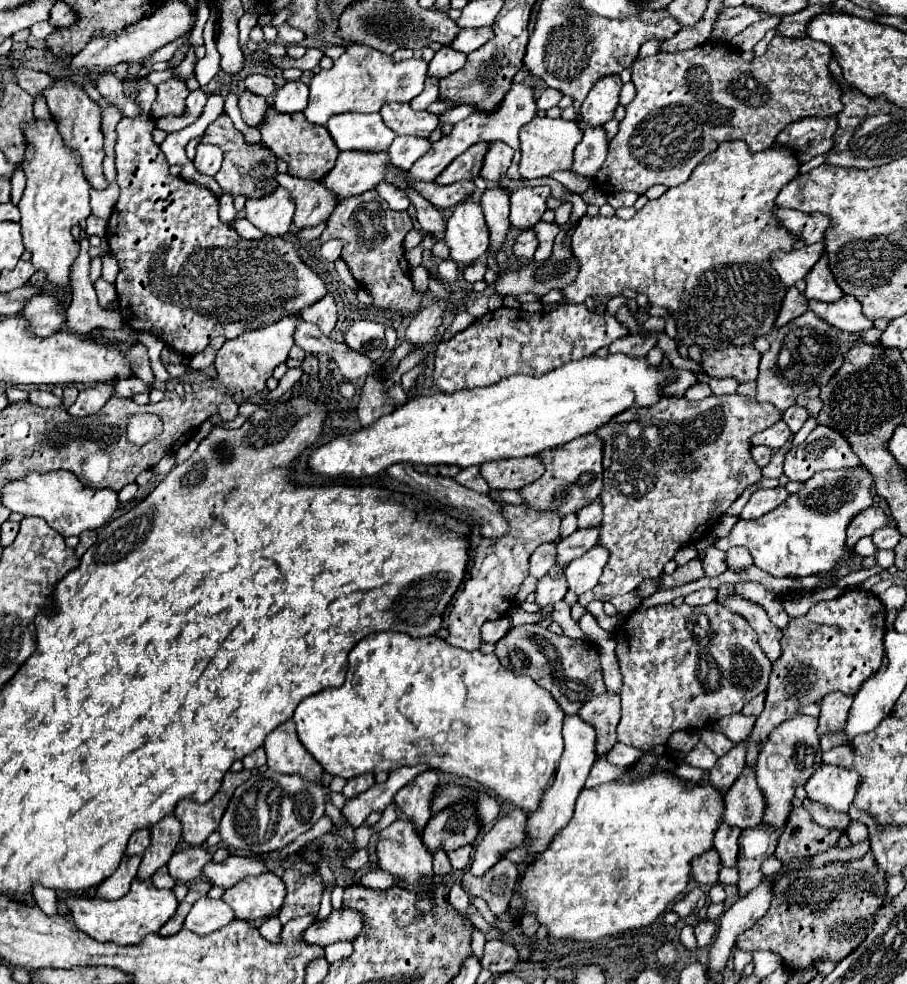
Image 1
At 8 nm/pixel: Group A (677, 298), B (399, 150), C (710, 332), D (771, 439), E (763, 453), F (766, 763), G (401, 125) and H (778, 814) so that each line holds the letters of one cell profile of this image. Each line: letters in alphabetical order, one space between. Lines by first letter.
A C
B
D
E
F H
G

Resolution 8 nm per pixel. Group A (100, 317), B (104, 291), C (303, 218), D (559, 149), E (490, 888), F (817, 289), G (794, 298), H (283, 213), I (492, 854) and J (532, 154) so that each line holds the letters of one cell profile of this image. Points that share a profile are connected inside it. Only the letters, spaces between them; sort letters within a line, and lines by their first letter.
A
B
C
D J
E
F
G
H
I

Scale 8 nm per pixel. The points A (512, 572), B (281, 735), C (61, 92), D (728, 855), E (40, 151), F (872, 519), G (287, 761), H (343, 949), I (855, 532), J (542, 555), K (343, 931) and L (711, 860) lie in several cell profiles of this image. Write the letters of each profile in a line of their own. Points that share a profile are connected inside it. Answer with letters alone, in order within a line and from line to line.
A
B G
C
D
E
F I
H
J
K
L

